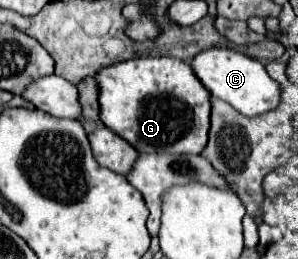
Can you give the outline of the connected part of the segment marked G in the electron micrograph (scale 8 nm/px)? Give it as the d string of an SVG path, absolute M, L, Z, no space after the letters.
M141 57L113 63L95 73L101 123L129 141L139 153L197 155L207 145L209 91L193 77L187 63L171 57Z

